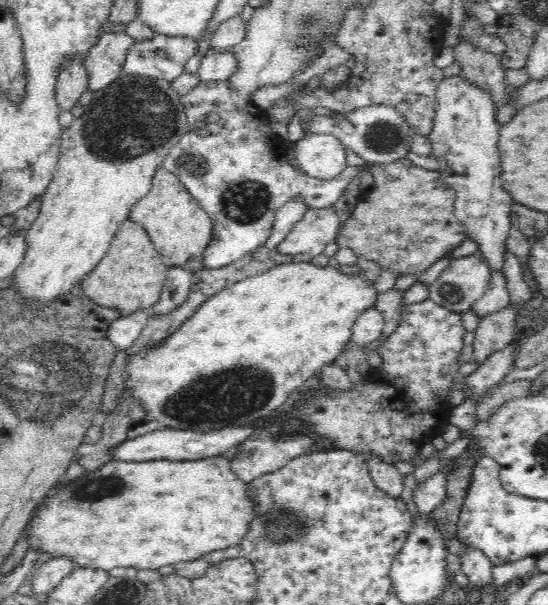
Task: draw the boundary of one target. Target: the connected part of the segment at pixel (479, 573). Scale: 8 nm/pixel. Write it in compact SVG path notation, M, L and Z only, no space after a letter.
M466 545L466 552L460 556L462 566L461 571L467 575L472 587L485 587L491 589L492 587L492 569L493 564L491 560L479 549L468 547Z

